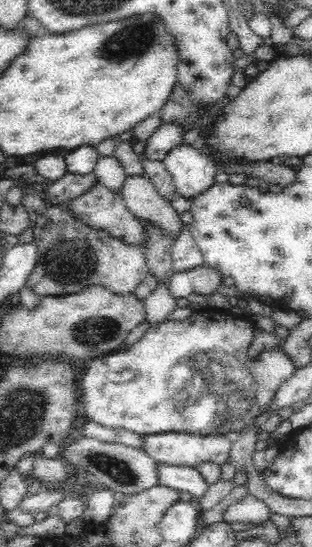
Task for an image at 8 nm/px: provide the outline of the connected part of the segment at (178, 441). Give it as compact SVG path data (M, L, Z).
M162 432L142 436L142 450L158 465L197 468L200 464L212 462L222 467L228 461L232 440L223 434Z

